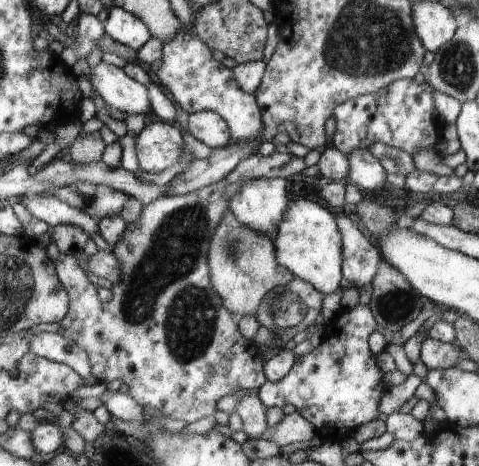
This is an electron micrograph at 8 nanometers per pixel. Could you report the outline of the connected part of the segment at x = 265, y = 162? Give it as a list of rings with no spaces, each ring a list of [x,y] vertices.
[[[255,151],[242,159],[218,183],[196,189],[187,195],[160,198],[146,205],[142,209],[140,221],[126,229],[122,239],[111,249],[120,261],[122,279],[112,285],[112,296],[107,302],[98,299],[97,285],[88,281],[77,259],[61,253],[54,268],[61,283],[68,289],[69,314],[62,319],[58,333],[88,353],[93,377],[100,383],[122,379],[129,387],[129,397],[142,409],[155,408],[164,417],[189,424],[215,416],[217,404],[226,395],[259,389],[267,383],[265,373],[262,373],[262,363],[268,349],[260,349],[254,339],[242,337],[236,323],[230,319],[232,313],[213,288],[209,265],[210,241],[229,210],[230,199],[225,198],[224,187],[250,179],[290,179],[291,176],[301,175],[304,169],[303,159],[291,153],[276,152],[266,157]]]

